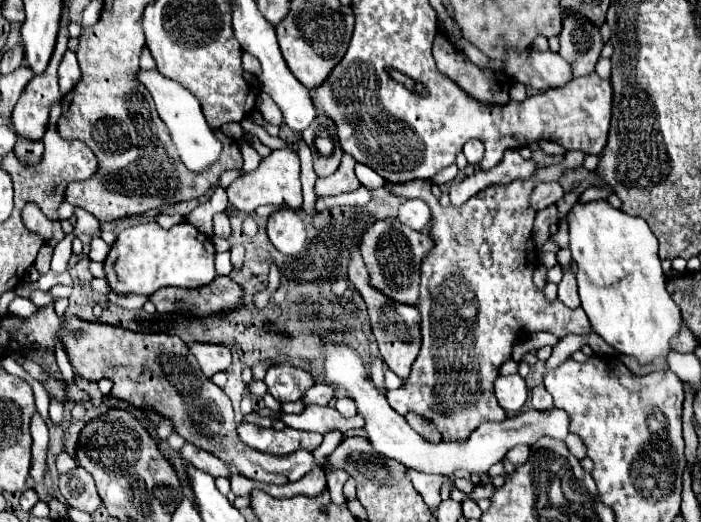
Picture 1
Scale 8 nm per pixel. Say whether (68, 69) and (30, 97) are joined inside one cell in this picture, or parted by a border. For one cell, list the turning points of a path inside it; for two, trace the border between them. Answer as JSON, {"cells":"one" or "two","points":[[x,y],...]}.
{"cells":"two","points":[[62,95],[62,92],[59,88],[57,70],[59,64],[62,62],[63,54],[65,54],[65,52],[68,50]]}

